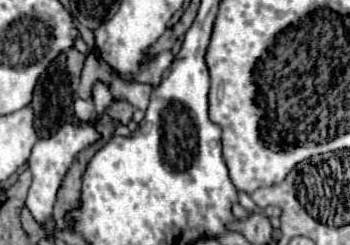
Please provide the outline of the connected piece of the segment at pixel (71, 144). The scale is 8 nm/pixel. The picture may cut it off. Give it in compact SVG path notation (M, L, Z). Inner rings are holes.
M81 121L79 125L63 125L53 137L35 143L31 157L29 157L29 169L33 173L33 183L31 183L31 189L27 195L27 209L31 211L33 219L39 225L47 225L47 221L51 219L53 205L57 201L57 191L59 191L69 167L73 165L77 153L91 147L99 139L101 139L101 133L95 127L89 127L89 121Z

